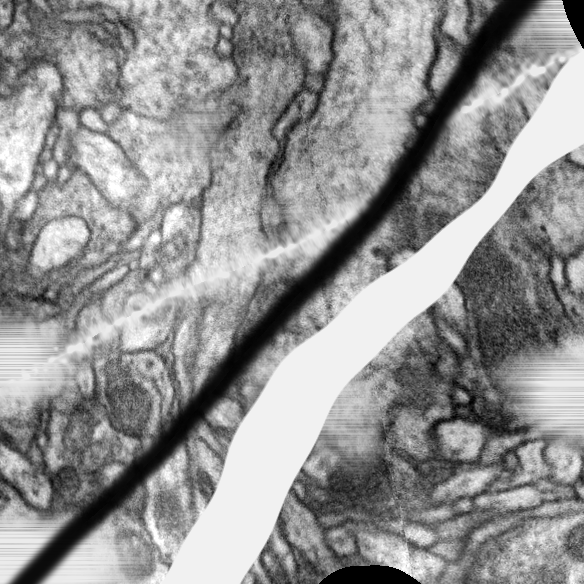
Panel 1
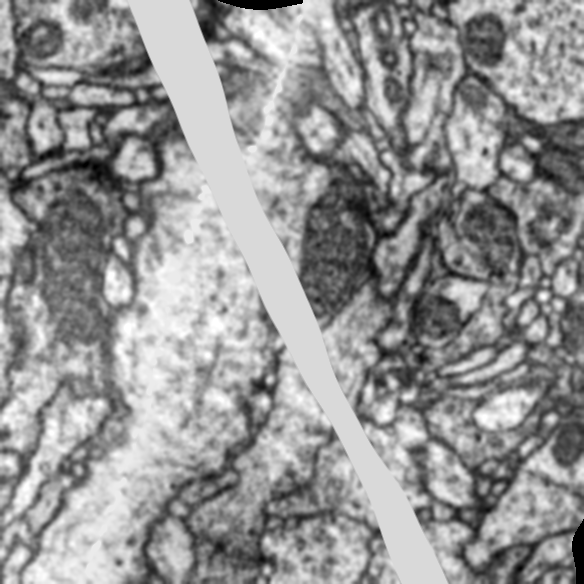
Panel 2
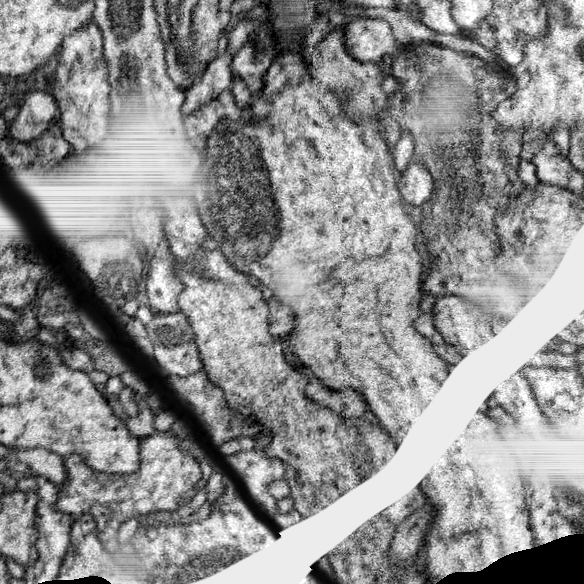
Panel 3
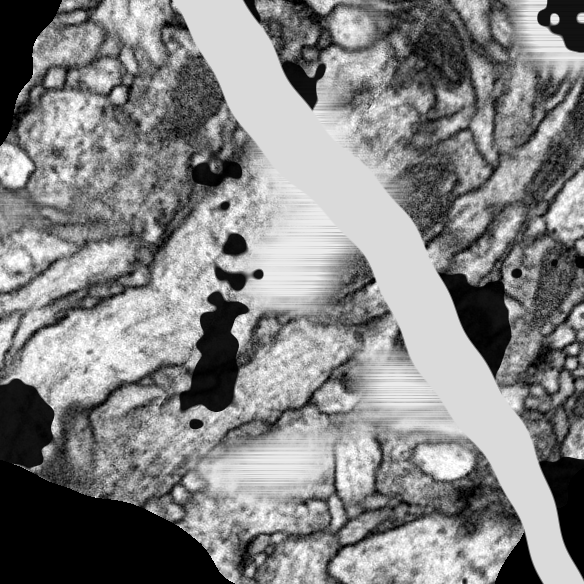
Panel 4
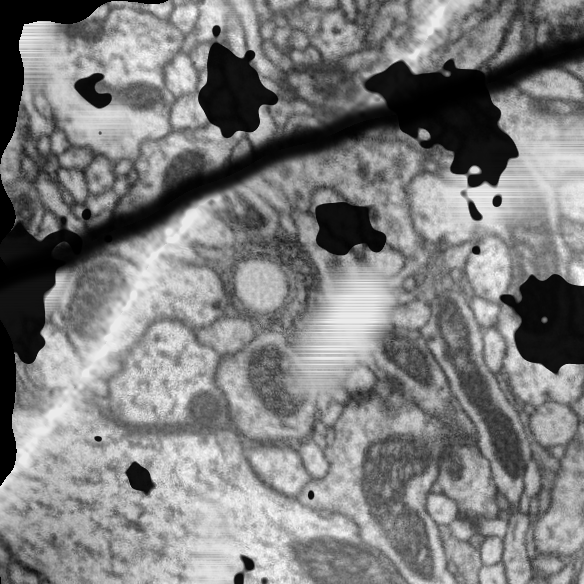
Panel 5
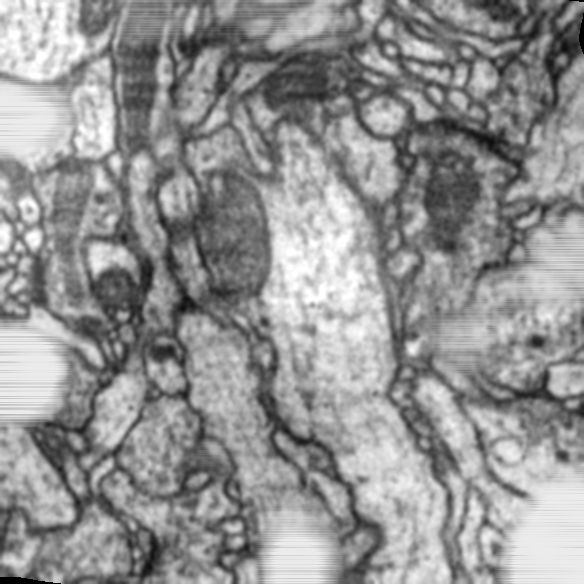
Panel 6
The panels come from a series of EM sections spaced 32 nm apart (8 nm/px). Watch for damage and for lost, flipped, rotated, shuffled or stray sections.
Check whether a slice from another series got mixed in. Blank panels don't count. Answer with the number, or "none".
5

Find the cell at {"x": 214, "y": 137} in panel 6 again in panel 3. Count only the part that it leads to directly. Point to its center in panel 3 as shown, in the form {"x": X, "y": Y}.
{"x": 200, "y": 124}

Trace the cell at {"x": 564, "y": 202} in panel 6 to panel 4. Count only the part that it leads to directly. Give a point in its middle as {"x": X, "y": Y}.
{"x": 112, "y": 45}

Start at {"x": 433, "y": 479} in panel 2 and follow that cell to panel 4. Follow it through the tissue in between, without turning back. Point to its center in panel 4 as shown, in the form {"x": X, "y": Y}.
{"x": 357, "y": 454}

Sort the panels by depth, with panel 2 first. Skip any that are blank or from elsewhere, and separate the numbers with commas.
2, 1, 3, 4, 6

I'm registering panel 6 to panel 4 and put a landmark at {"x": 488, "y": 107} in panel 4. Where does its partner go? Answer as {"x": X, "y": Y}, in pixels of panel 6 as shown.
{"x": 227, "y": 96}

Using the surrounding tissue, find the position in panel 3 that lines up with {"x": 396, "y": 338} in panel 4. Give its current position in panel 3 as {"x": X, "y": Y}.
{"x": 151, "y": 275}

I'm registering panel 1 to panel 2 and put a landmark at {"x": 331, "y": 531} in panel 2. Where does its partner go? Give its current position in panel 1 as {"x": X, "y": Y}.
{"x": 171, "y": 99}

